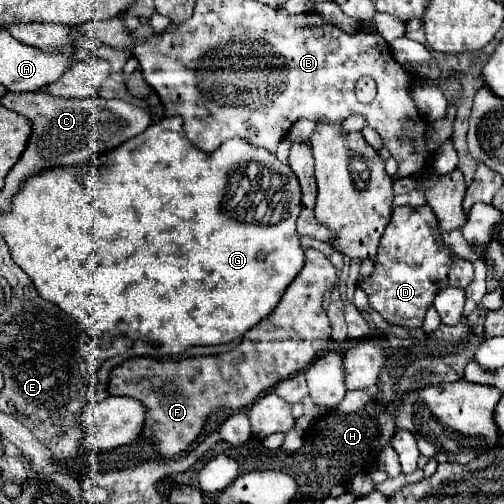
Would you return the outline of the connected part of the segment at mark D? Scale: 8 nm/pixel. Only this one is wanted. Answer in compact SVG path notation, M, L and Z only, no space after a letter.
M399 206L393 210L391 222L381 236L375 270L361 282L361 288L369 296L371 306L383 316L383 320L401 326L421 326L427 308L433 304L435 294L445 284L465 288L471 280L471 262L461 260L443 248L433 210L429 210L429 206Z

